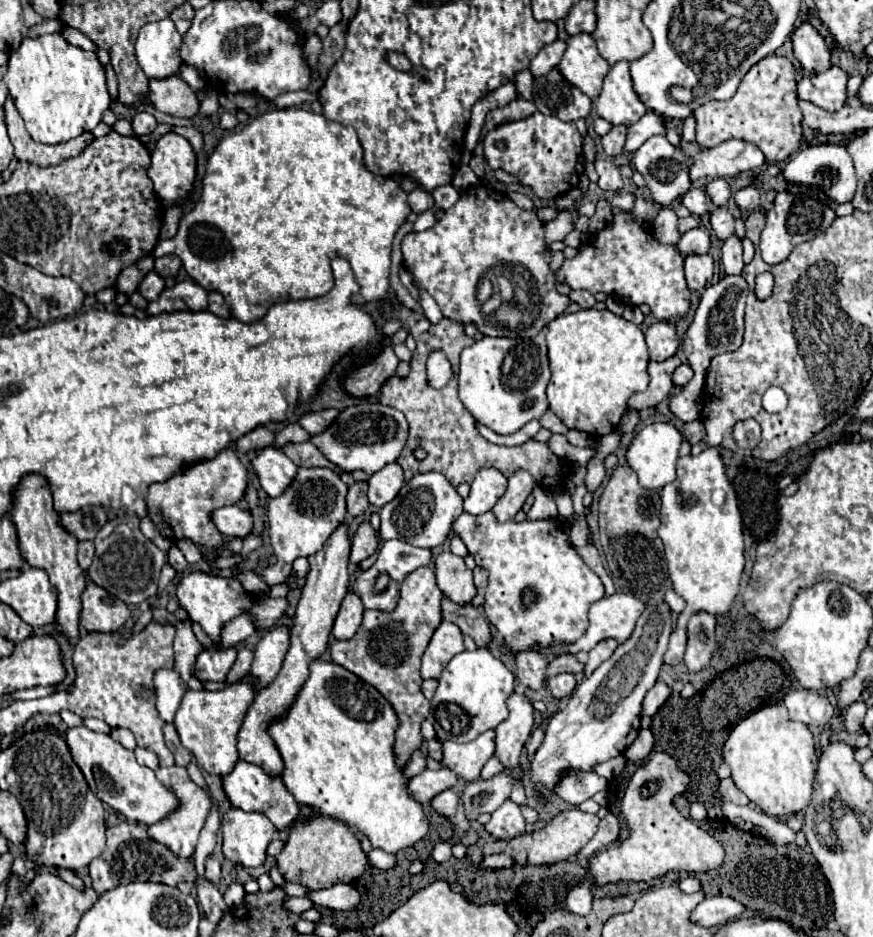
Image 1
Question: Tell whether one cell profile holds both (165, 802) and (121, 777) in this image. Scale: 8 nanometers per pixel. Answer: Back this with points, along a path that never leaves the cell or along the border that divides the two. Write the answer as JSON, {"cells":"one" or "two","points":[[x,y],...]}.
{"cells":"one","points":[[151,800]]}

